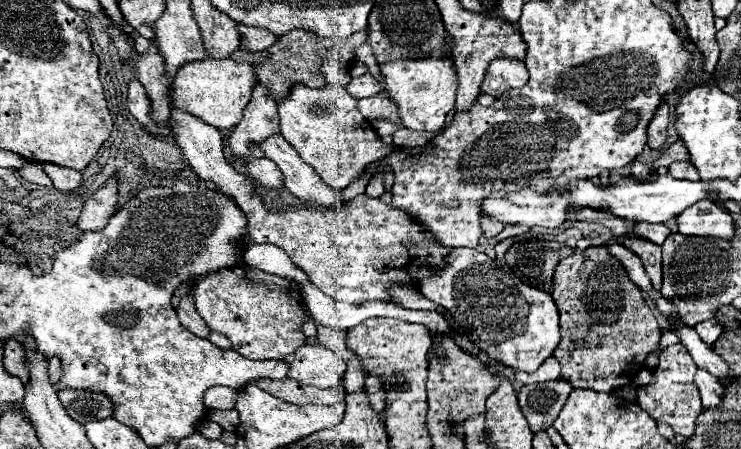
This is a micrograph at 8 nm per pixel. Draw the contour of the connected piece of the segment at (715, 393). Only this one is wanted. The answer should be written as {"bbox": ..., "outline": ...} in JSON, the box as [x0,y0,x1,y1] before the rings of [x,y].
{"bbox":[696,369,724,409],"outline":[[[698,369],[698,373],[696,373],[696,385],[698,385],[698,389],[700,389],[704,409],[720,407],[722,397],[724,397],[724,385],[722,385],[716,377],[708,375],[708,371]]]}

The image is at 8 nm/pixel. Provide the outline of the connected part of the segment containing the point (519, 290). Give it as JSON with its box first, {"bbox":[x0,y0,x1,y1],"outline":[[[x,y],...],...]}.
{"bbox":[418,249,560,373],"outline":[[[456,249],[448,257],[448,267],[420,271],[418,285],[426,299],[448,309],[462,335],[506,367],[534,373],[560,343],[558,307],[552,295],[514,279],[506,263],[490,259],[480,249]]]}

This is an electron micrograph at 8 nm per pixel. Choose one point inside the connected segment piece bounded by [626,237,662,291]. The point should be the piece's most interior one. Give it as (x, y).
(651, 255)

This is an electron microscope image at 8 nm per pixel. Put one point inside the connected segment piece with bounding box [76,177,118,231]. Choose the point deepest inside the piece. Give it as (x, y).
(99, 208)

